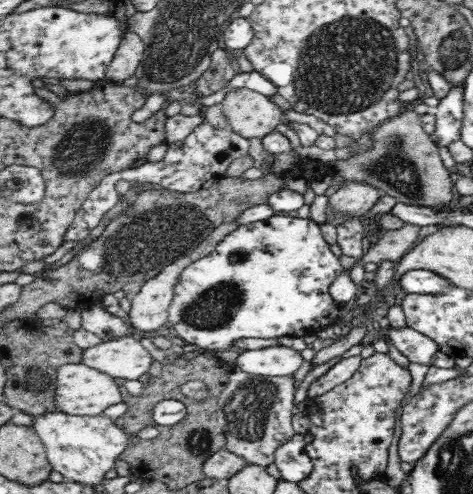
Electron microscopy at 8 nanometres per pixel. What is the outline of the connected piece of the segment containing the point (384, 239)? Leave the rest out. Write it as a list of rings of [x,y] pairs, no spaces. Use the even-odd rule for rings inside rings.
[[[404,223],[402,228],[398,230],[384,230],[380,234],[379,240],[375,247],[371,248],[363,257],[356,261],[351,267],[344,268],[342,274],[348,275],[351,270],[361,265],[368,264],[368,262],[380,262],[382,259],[390,259],[397,261],[404,256],[408,248],[420,238],[421,228],[414,225]]]

